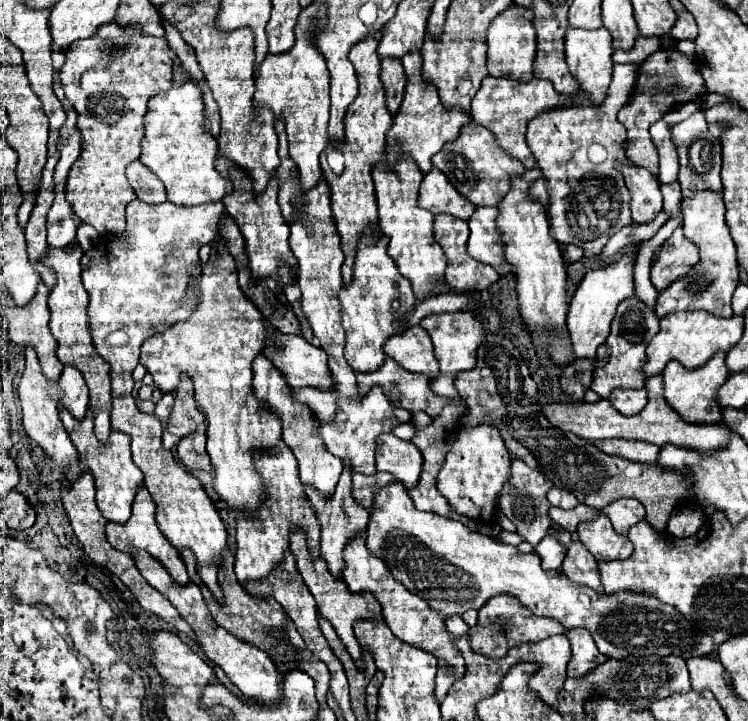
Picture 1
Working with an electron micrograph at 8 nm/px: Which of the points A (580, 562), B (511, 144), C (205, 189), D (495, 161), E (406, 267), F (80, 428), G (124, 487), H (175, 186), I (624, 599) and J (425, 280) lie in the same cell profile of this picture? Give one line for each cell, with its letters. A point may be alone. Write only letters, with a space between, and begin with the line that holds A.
A
B
C H
D
E J
F G
I

